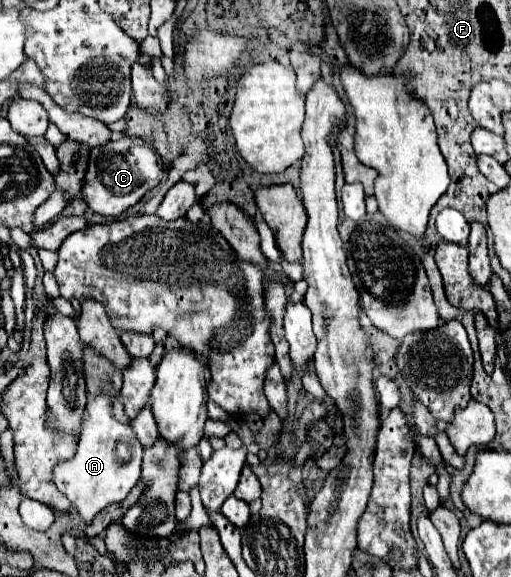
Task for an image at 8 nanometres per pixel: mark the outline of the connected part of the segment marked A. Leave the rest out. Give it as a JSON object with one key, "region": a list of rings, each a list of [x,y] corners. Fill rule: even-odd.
{"region":[[[106,382],[102,390],[88,402],[78,440],[78,452],[74,454],[74,458],[68,462],[60,462],[54,468],[56,486],[72,502],[74,510],[84,522],[90,522],[96,512],[100,512],[108,504],[124,500],[140,480],[142,444],[138,442],[130,424],[120,424],[114,418],[112,402],[116,396],[108,392],[110,388],[112,384]]]}

